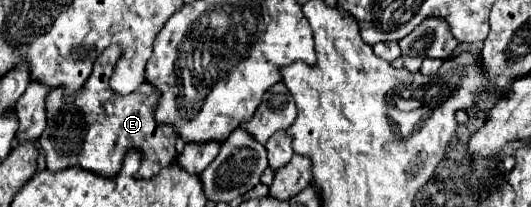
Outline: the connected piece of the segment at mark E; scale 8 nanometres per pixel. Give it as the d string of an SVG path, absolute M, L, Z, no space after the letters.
M119 46L105 50L95 60L89 80L73 96L61 96L61 90L57 88L47 94L47 126L39 138L39 146L45 152L47 170L55 172L81 166L99 176L113 176L121 170L121 162L127 150L139 150L143 158L137 174L139 178L151 178L175 160L177 134L173 126L163 126L153 120L159 92L147 82L127 96L117 96L109 88L109 78L119 56Z

